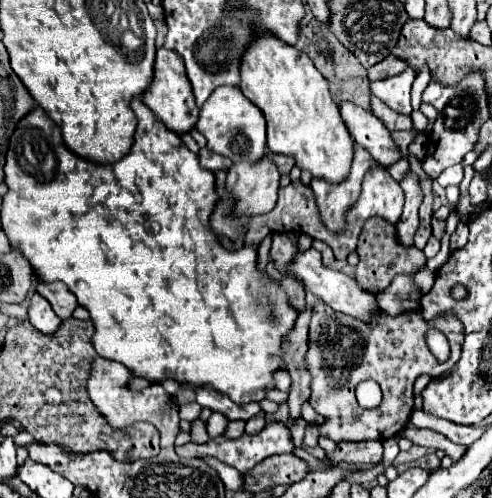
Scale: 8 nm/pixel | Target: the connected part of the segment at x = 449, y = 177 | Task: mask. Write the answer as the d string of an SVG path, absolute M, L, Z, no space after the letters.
M456 164L456 166L450 166L450 168L446 168L436 180L440 182L440 186L450 186L450 184L460 184L462 182L462 178L464 178L464 170L462 170L462 166L460 164Z

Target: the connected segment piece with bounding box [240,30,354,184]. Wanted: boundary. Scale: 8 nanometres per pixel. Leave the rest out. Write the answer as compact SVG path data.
M256 32L254 42L242 56L240 90L266 118L270 152L294 156L300 170L308 170L330 184L338 184L348 176L354 140L342 122L340 108L334 104L324 76L304 52L282 44L272 32Z

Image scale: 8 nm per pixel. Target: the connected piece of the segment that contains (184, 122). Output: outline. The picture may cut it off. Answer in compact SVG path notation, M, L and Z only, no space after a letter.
M166 48L156 50L156 64L154 64L154 80L152 86L142 94L142 102L154 112L154 116L168 128L178 134L190 132L196 126L200 108L194 104L194 94L190 88L190 80L186 80L186 70L182 58L176 52Z

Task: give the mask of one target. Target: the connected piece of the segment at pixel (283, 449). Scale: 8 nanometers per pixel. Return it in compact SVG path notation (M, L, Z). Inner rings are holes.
M274 422L274 424L268 424L260 434L256 436L248 436L244 434L242 438L238 440L226 440L224 436L218 436L218 438L212 438L208 444L186 444L186 446L178 446L178 454L180 456L188 456L188 458L206 458L206 456L212 456L232 468L236 468L240 474L246 474L250 468L254 468L258 462L262 462L264 458L272 456L272 454L286 454L286 452L292 452L294 444L292 444L292 438L290 438L290 432L286 426Z

